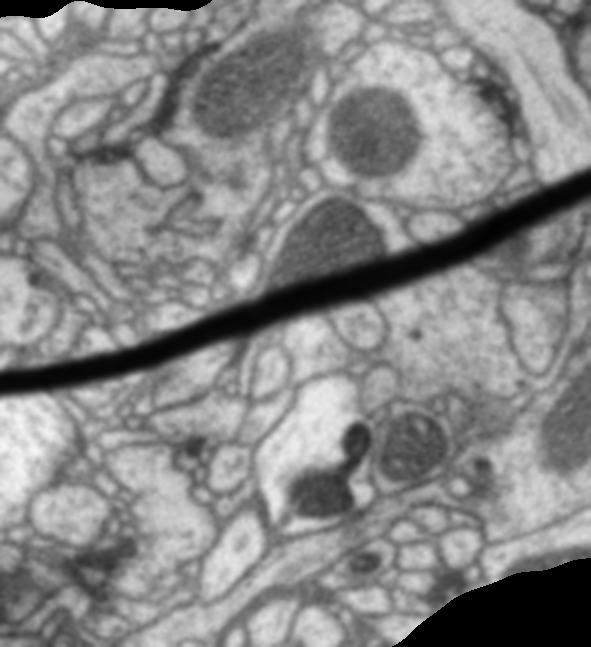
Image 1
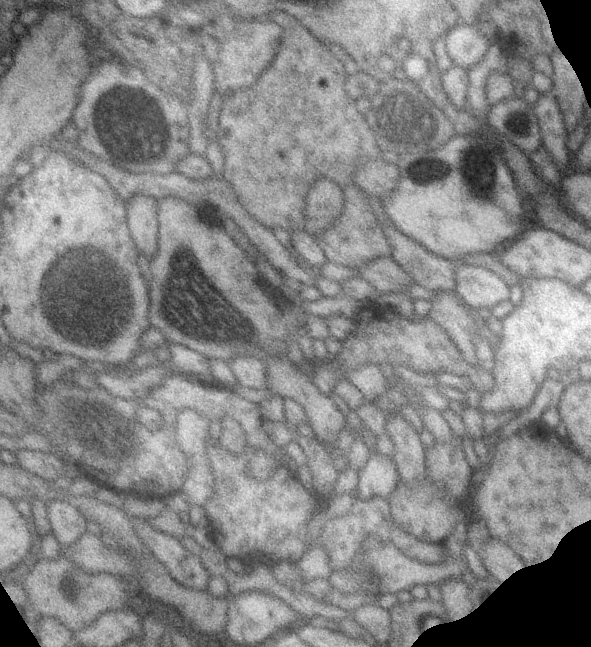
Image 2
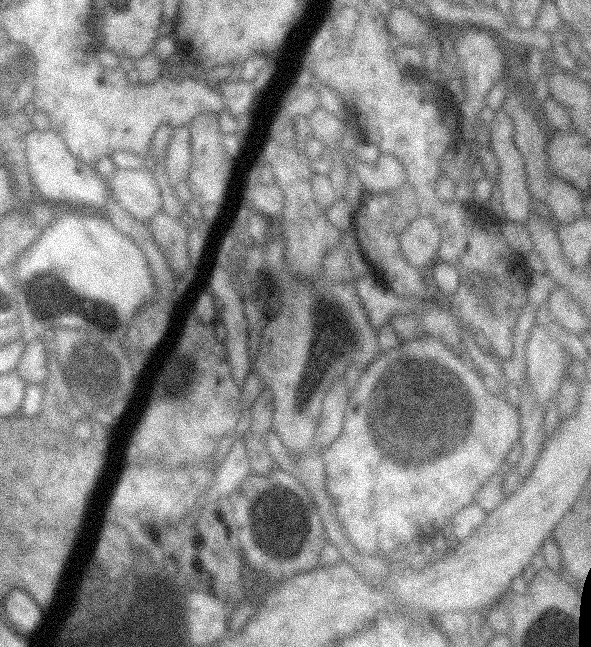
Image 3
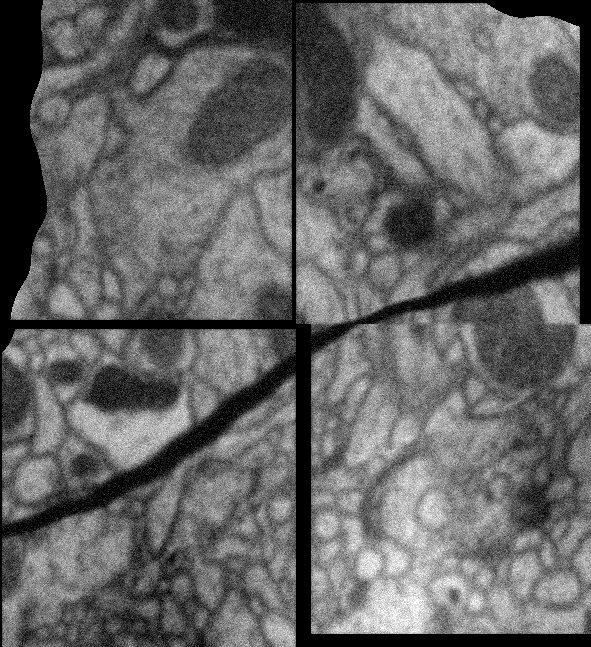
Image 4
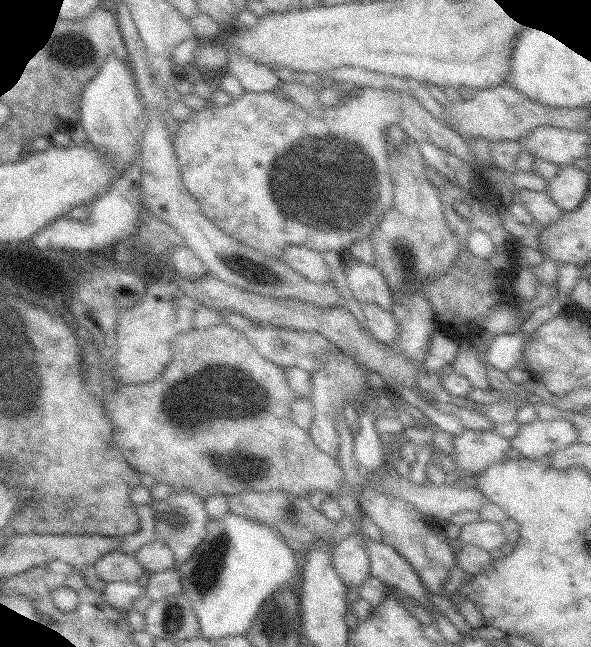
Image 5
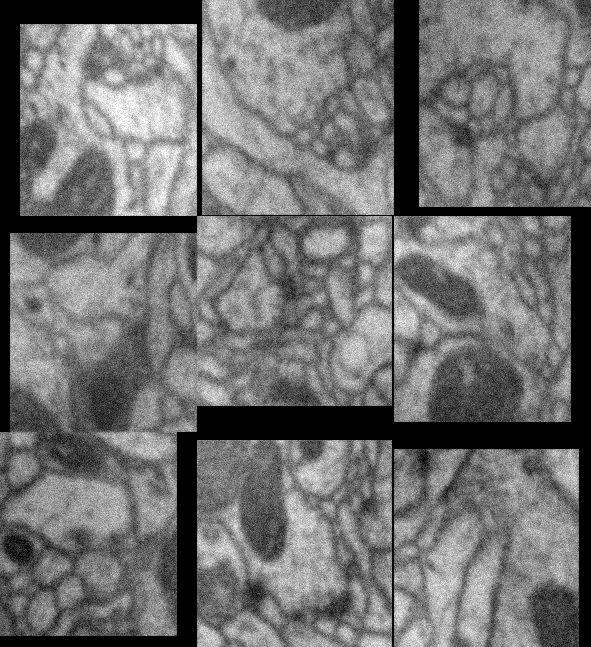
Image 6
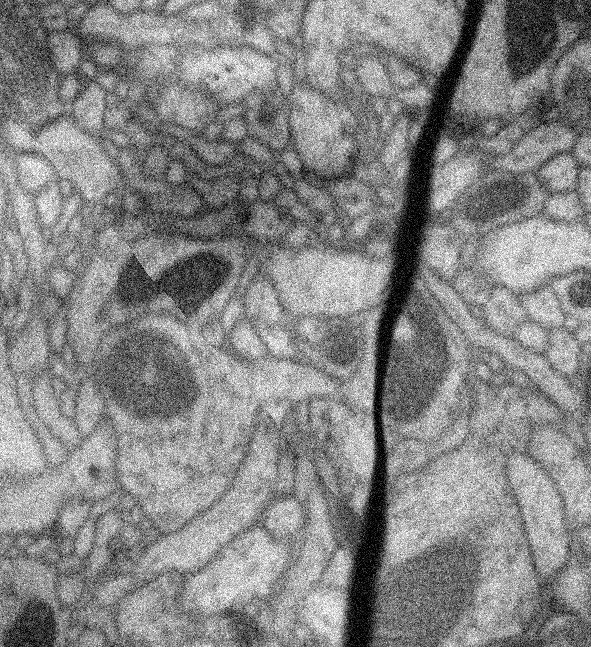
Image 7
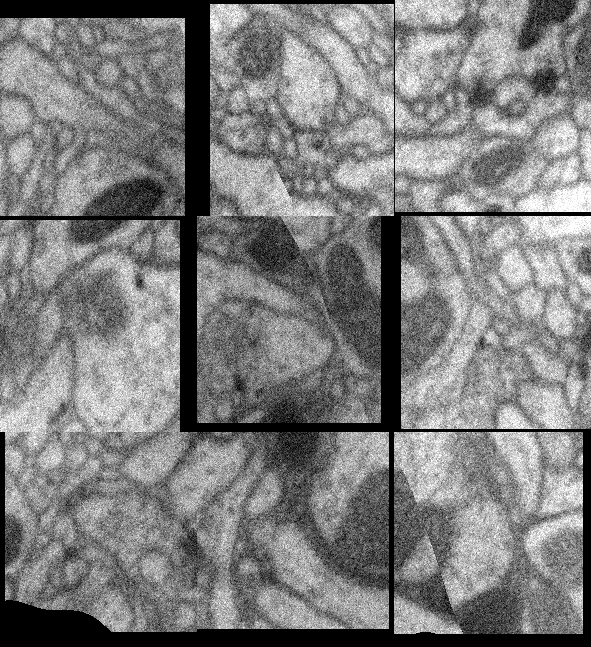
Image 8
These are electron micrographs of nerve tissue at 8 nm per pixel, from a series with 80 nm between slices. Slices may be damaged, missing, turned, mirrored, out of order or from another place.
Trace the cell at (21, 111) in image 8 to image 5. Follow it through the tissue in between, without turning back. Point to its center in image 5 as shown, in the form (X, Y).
(568, 188)

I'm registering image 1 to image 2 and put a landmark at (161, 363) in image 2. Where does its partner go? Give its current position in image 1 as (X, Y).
(285, 183)

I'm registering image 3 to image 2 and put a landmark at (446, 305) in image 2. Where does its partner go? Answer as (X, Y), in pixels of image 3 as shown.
(176, 201)

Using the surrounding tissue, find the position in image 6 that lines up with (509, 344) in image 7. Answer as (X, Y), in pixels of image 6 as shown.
(95, 594)

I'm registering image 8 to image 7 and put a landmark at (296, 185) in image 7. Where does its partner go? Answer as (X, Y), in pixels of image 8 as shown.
(277, 137)

